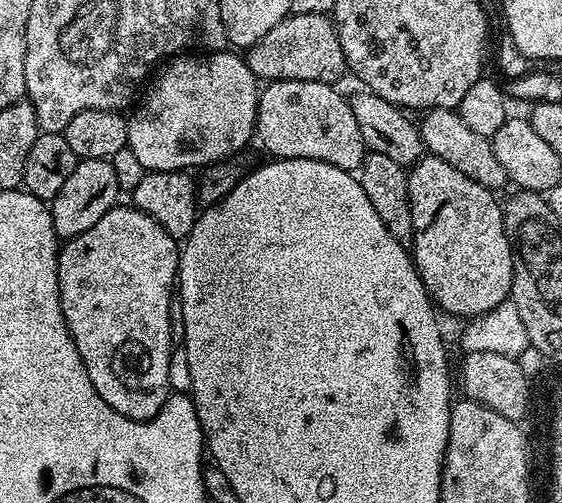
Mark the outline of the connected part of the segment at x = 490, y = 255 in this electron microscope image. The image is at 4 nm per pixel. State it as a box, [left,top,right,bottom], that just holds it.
[406,154,514,318]

